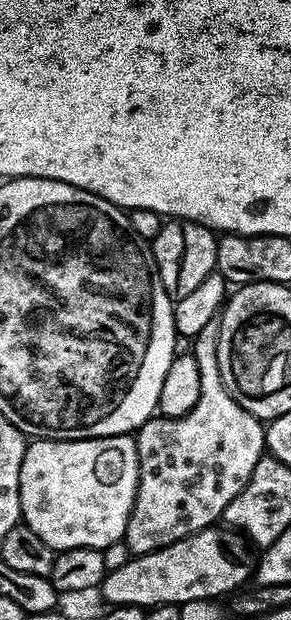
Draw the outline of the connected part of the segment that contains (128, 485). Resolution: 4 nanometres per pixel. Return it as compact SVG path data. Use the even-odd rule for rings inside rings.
M132 435L128 436L100 436L94 440L42 440L34 439L26 447L23 454L23 466L19 470L19 494L21 495L21 514L24 523L28 524L47 546L55 550L66 548L99 548L105 549L107 546L118 543L124 537L125 527L129 521L129 515L135 502L137 493L137 479L139 478L139 462L137 460L137 442Z

